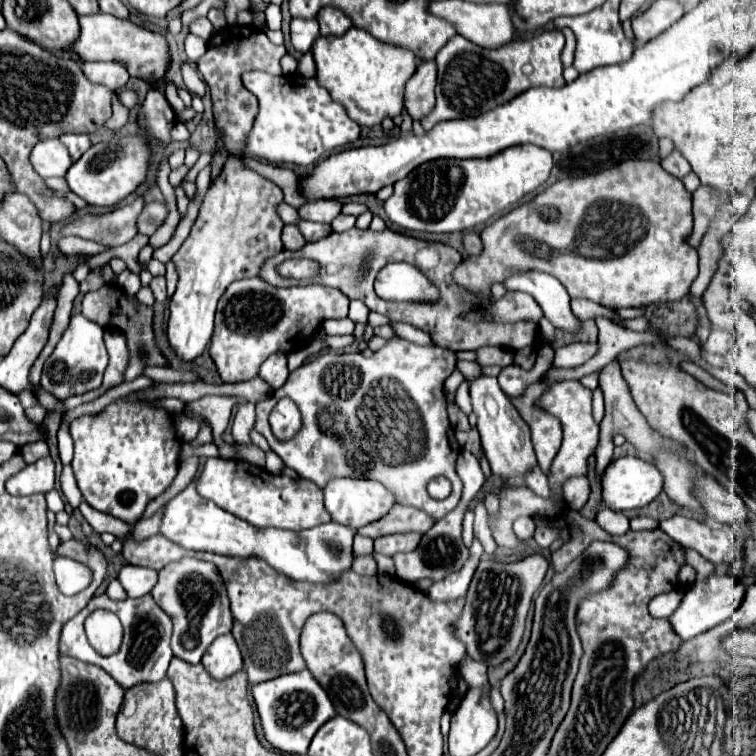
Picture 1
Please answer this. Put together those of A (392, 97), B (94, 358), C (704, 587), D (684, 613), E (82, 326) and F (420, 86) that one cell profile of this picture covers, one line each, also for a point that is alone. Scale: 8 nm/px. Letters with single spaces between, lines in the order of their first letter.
A
B E
C D
F

